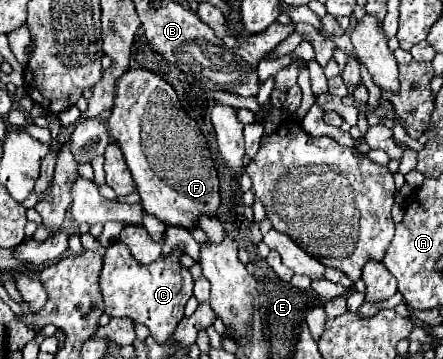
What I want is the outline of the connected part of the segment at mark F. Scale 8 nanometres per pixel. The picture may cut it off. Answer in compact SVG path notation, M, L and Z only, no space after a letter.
M128 69L126 75L120 77L120 83L116 83L116 103L108 119L108 131L126 157L136 189L140 193L144 213L154 215L164 225L174 225L182 229L196 227L200 217L204 215L216 217L220 207L220 187L206 139L197 123L184 113L182 105L178 103L176 91L162 77L146 69Z

